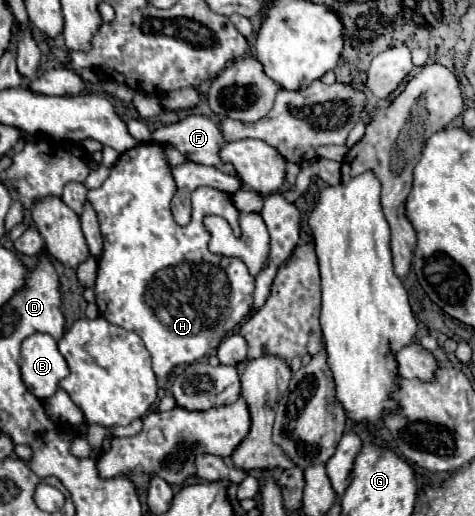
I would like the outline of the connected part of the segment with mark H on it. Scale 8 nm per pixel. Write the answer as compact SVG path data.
M156 142L130 148L120 154L106 182L98 190L88 190L88 200L98 214L104 238L104 252L98 262L98 276L94 284L100 316L124 330L136 332L144 340L152 356L152 370L158 378L168 378L174 366L192 364L216 350L224 336L230 334L248 314L254 292L254 278L240 258L220 256L208 250L210 234L202 224L206 214L218 214L228 220L234 236L240 236L238 210L232 196L208 186L196 188L192 192L192 220L186 228L178 226L170 214L170 200L176 194L176 182L172 180L164 152L166 146Z

